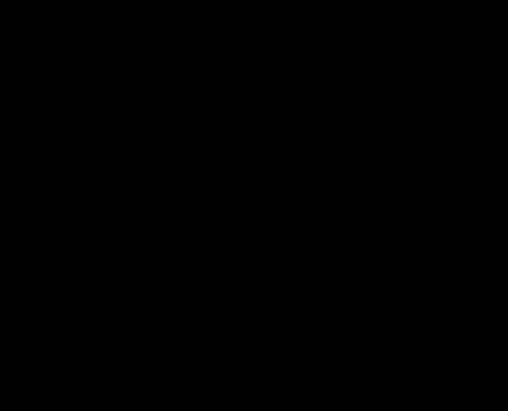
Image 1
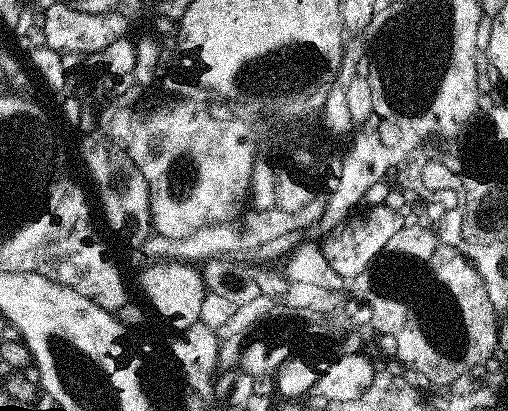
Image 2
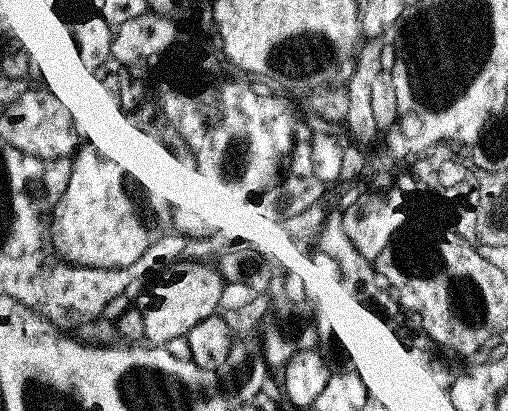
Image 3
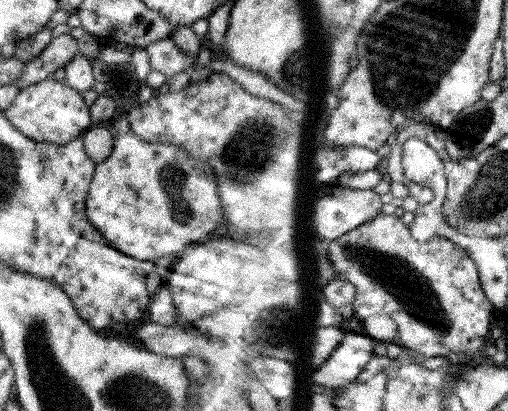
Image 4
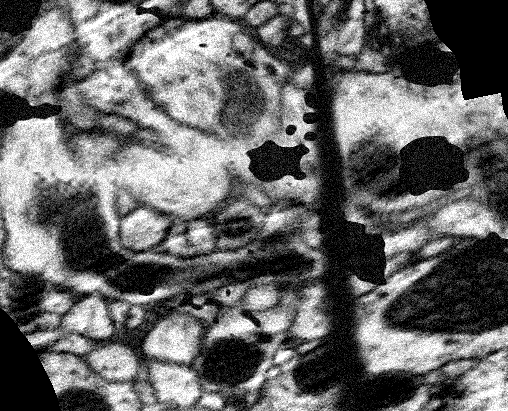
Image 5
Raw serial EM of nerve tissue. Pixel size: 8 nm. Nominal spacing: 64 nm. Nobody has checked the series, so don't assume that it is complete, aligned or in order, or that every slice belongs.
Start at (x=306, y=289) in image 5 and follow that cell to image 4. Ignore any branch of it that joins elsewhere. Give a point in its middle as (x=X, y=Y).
(x=328, y=213)

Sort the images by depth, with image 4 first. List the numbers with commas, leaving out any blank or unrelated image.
4, 2, 3, 5

